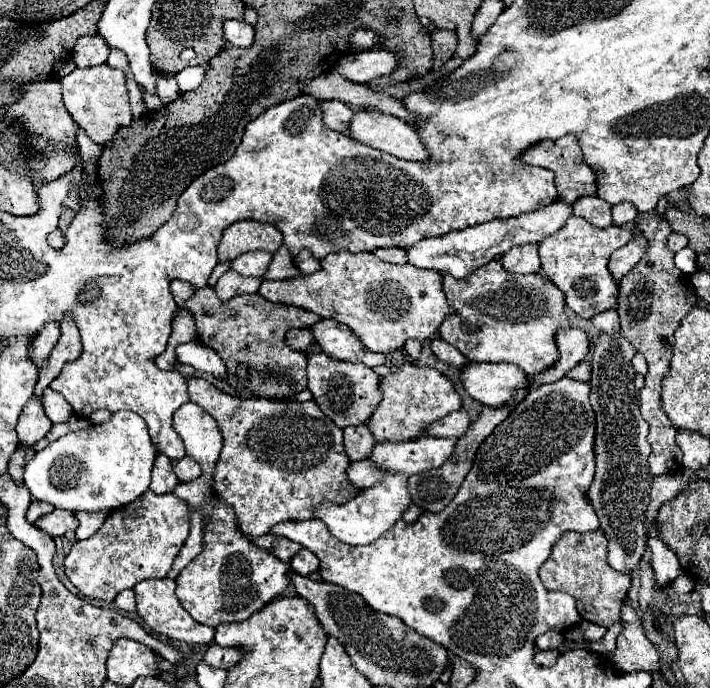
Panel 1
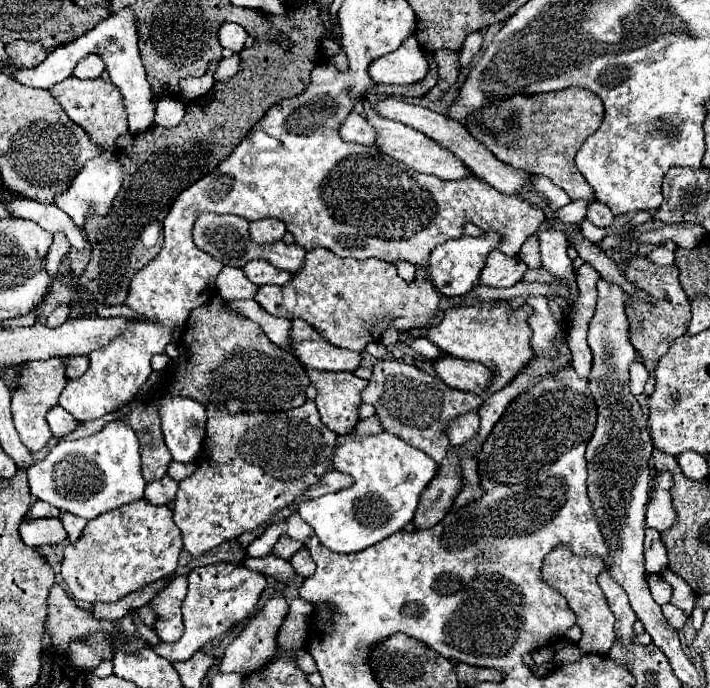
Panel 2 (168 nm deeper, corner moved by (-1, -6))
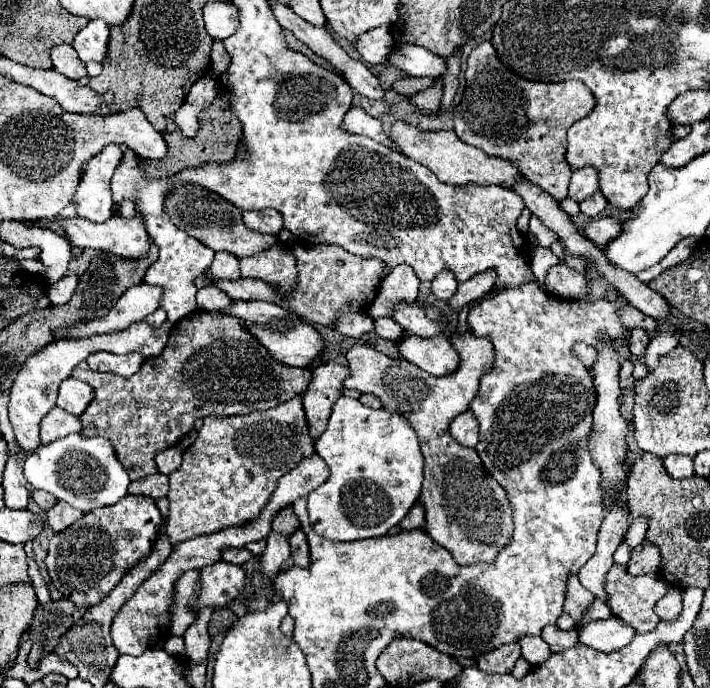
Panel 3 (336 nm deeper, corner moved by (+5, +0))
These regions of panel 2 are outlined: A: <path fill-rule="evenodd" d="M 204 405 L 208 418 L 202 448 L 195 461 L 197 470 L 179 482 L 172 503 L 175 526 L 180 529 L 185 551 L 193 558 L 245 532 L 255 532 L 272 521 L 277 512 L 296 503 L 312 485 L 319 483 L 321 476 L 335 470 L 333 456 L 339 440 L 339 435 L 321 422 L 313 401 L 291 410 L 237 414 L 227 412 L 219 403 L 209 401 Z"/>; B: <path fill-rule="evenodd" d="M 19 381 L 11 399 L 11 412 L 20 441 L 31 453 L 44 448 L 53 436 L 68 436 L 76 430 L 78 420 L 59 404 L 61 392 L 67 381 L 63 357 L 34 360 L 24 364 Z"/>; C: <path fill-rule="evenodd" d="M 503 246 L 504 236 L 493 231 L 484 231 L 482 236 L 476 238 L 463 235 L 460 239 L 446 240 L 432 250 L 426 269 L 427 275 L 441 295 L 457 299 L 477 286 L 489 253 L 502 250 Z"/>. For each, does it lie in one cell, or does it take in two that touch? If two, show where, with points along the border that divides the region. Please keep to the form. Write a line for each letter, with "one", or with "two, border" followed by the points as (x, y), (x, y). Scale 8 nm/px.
A: one
B: two, border (58, 404), (54, 405), (46, 413), (47, 424), (53, 435)
C: one

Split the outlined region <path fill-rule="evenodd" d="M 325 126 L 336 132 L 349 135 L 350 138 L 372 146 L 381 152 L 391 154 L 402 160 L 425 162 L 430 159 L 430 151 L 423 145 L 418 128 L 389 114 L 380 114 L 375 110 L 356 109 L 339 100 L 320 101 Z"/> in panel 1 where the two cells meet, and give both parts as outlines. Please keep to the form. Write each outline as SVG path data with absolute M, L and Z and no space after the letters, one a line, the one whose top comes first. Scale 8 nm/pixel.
M339 100L320 101L325 126L336 132L346 134L355 110Z
M356 109L352 122L349 122L349 130L346 135L349 135L353 140L372 146L372 148L402 160L425 162L430 159L430 151L423 145L418 128L407 125L407 122L403 122L400 118L389 114L380 114L369 109Z

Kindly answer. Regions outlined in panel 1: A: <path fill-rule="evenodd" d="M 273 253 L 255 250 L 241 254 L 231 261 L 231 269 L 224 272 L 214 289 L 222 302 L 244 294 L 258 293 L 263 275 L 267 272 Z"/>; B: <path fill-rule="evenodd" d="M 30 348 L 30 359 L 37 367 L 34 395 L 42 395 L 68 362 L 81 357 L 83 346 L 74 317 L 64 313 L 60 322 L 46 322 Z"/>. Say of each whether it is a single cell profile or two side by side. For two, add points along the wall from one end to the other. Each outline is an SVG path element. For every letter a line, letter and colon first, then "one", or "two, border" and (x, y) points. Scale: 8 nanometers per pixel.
A: two, border (232, 269), (243, 275), (261, 278)
B: two, border (58, 323), (59, 337), (47, 355), (46, 362), (37, 368)

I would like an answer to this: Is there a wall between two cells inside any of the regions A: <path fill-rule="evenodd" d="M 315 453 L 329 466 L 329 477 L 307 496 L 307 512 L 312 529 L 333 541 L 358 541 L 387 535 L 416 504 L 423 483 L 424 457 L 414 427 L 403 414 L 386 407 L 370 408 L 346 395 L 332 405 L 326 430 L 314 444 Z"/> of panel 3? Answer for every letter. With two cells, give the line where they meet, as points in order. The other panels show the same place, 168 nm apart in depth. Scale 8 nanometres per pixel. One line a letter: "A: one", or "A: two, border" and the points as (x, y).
A: one

